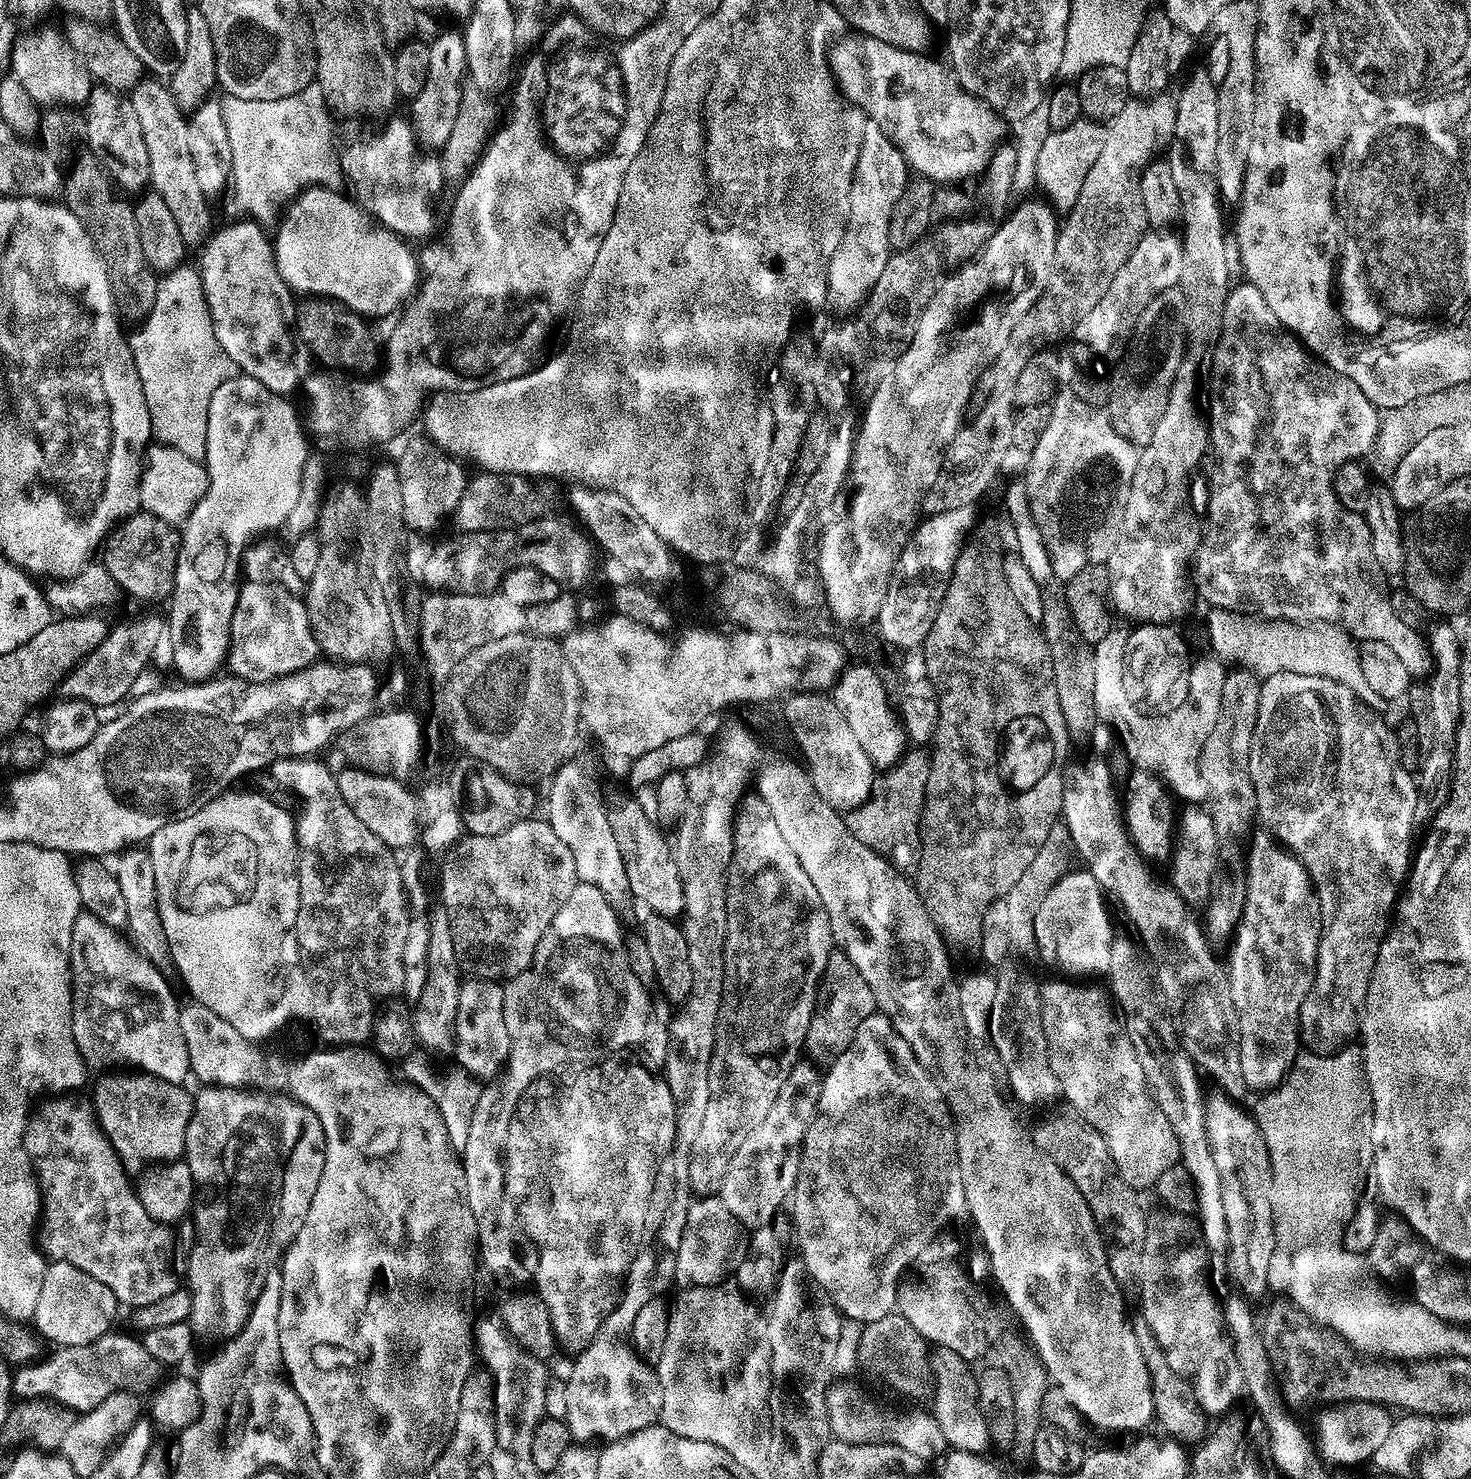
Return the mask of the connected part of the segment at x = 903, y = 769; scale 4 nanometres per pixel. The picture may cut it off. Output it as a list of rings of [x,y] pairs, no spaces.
[[[905,754],[899,761],[887,769],[884,776],[872,785],[872,793],[868,800],[857,808],[851,809],[844,816],[844,825],[851,828],[860,838],[870,839],[870,846],[875,852],[889,854],[904,840],[904,831],[908,828],[908,820],[915,821],[924,806],[924,787],[928,781],[928,767],[930,760],[927,755],[911,756]]]

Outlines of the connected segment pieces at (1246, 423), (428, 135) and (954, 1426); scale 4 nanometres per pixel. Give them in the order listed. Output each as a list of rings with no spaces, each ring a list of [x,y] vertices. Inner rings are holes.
[[[1247,282],[1229,291],[1224,309],[1220,330],[1215,337],[1216,349],[1212,352],[1212,373],[1208,376],[1208,418],[1206,416],[1207,439],[1210,441],[1210,452],[1216,455],[1216,473],[1212,476],[1212,485],[1208,488],[1208,513],[1202,516],[1200,544],[1196,547],[1190,561],[1190,584],[1202,599],[1208,603],[1209,609],[1221,608],[1227,612],[1251,614],[1262,620],[1284,620],[1287,624],[1336,624],[1344,629],[1357,642],[1382,642],[1398,654],[1402,666],[1406,666],[1409,677],[1424,678],[1432,668],[1428,643],[1396,613],[1388,592],[1384,589],[1386,575],[1379,568],[1374,558],[1371,545],[1371,528],[1361,513],[1346,510],[1342,502],[1338,502],[1338,494],[1332,483],[1344,464],[1360,462],[1368,451],[1377,447],[1378,426],[1381,413],[1375,404],[1358,390],[1358,386],[1350,378],[1338,374],[1330,365],[1312,355],[1288,329],[1274,318],[1270,306],[1266,306],[1266,298],[1262,298],[1262,290]]]
[[[460,30],[440,32],[436,37],[431,37],[428,49],[430,50],[430,66],[426,70],[426,82],[422,85],[422,90],[418,90],[418,94],[411,97],[410,122],[423,143],[425,140],[428,144],[442,146],[453,132],[458,106],[462,101],[463,84],[468,75],[464,33]]]
[[[936,1348],[931,1353],[934,1393],[931,1395],[931,1415],[936,1417],[938,1426],[946,1438],[948,1448],[958,1452],[984,1454],[990,1443],[986,1418],[982,1418],[980,1395],[976,1385],[977,1377],[968,1373],[969,1363],[958,1358],[952,1350]]]

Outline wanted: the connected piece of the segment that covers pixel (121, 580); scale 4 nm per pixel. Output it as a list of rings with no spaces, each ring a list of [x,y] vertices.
[[[137,510],[108,533],[102,545],[102,563],[121,593],[129,592],[136,600],[167,601],[172,595],[179,549],[180,534],[173,525],[162,522],[162,518],[154,514]]]

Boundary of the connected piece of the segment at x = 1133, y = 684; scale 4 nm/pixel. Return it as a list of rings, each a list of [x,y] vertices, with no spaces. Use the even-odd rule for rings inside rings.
[[[1144,622],[1131,629],[1126,642],[1122,686],[1126,686],[1128,703],[1137,713],[1165,716],[1186,702],[1194,660],[1188,657],[1187,642],[1172,627],[1171,623]]]

